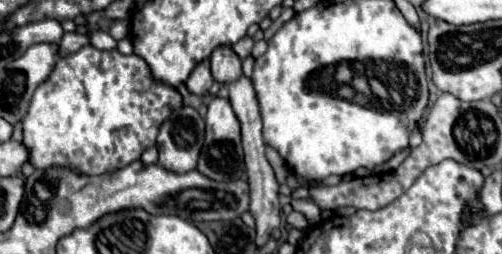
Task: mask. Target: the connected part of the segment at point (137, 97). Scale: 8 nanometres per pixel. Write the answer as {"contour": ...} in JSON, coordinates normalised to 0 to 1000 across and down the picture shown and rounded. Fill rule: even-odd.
{"contour":[[[169,181],[149,213],[118,228],[98,315],[70,354],[62,417],[46,465],[46,575],[58,591],[58,638],[74,669],[137,661],[169,693],[217,685],[277,630],[285,591],[309,575],[317,496],[357,417],[357,362],[329,331],[313,331],[277,220],[249,220],[237,197],[209,205],[189,181]]]}

